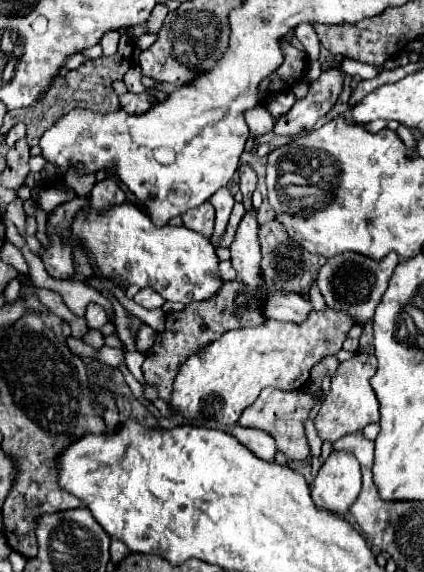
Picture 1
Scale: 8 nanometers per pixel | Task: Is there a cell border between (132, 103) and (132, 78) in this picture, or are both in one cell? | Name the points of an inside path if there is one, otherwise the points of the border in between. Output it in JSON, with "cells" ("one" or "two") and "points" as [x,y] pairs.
{"cells":"two","points":[[128,92],[138,94],[146,91]]}

